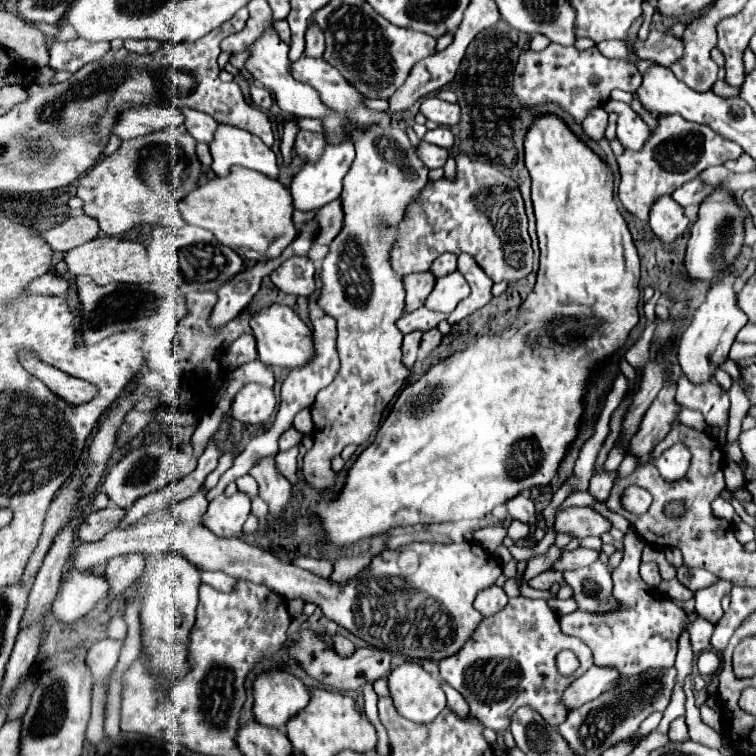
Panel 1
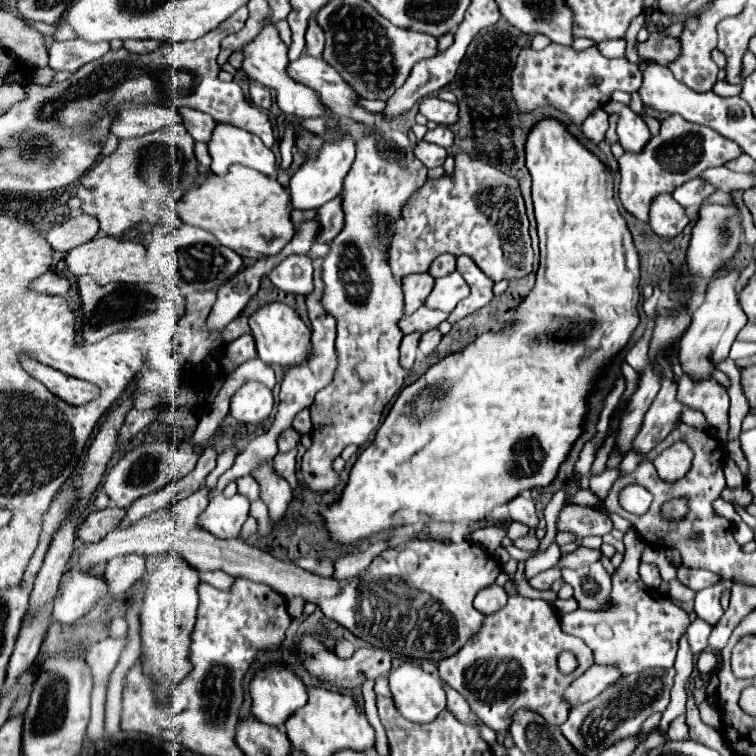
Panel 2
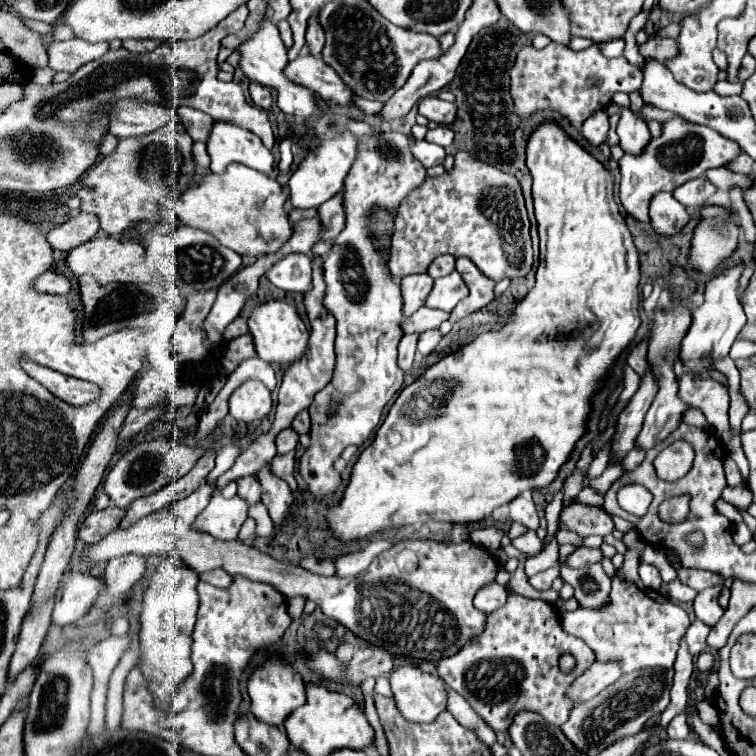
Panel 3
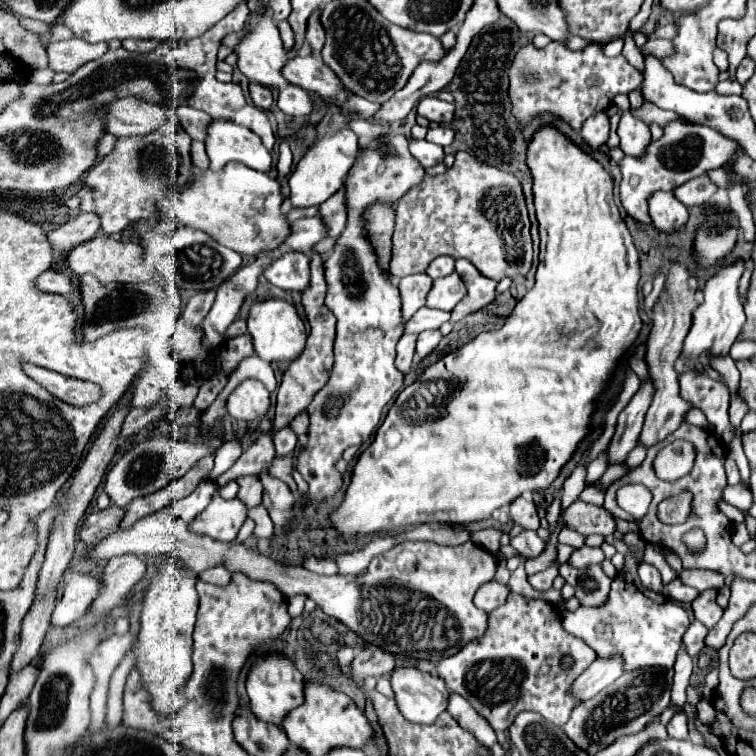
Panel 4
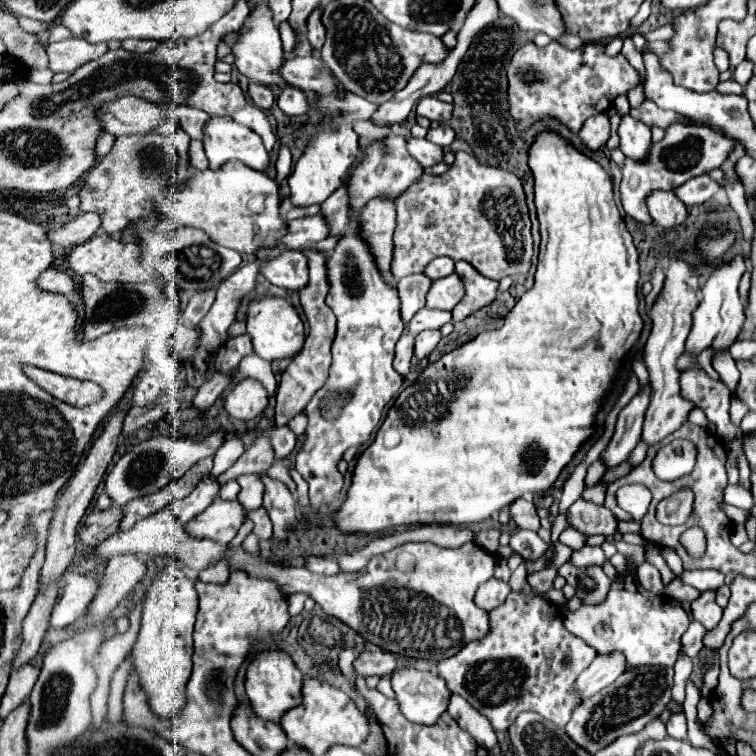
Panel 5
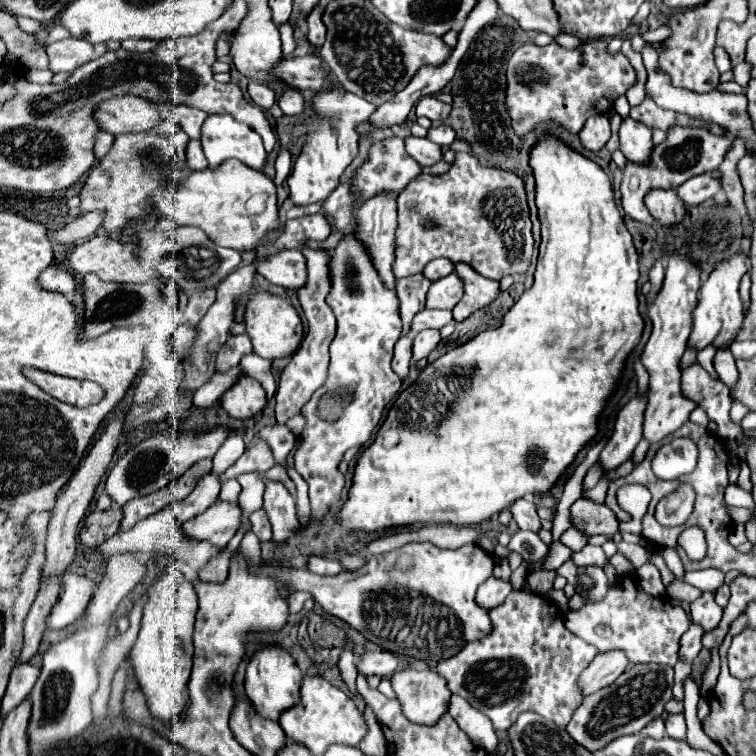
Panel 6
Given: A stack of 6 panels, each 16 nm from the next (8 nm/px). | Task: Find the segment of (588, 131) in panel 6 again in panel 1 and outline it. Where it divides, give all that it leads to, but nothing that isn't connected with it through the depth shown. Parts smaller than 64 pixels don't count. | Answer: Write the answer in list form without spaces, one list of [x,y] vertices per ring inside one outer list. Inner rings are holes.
[[[596,106],[592,108],[592,112],[588,112],[588,116],[584,118],[582,122],[582,128],[584,132],[592,138],[592,140],[600,140],[604,136],[604,130],[606,130],[606,124],[608,124],[608,114],[602,106]]]

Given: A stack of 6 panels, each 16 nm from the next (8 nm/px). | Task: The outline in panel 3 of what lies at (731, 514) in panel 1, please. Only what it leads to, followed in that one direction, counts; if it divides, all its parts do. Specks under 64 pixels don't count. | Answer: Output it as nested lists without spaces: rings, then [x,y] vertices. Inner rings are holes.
[[[722,498],[716,502],[716,512],[720,512],[722,516],[726,516],[731,523],[738,524],[742,522],[742,516],[738,514],[738,510],[736,510],[732,504],[724,502]]]

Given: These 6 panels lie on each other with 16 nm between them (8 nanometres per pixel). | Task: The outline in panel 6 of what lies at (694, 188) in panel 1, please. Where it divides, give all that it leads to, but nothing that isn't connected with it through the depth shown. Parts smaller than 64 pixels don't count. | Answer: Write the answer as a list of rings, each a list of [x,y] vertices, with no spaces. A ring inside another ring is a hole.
[[[708,172],[706,174],[700,174],[696,178],[690,178],[686,180],[682,186],[676,188],[676,194],[680,196],[680,200],[688,206],[698,206],[706,200],[710,200],[716,192],[720,190],[720,184],[718,180],[714,180]]]

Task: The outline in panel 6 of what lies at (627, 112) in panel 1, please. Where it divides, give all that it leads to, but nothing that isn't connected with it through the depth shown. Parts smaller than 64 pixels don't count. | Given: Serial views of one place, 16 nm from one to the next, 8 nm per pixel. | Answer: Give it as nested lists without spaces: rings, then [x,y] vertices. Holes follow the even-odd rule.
[[[628,116],[622,120],[618,134],[620,134],[620,150],[628,160],[648,162],[648,156],[652,152],[652,132],[648,126]]]

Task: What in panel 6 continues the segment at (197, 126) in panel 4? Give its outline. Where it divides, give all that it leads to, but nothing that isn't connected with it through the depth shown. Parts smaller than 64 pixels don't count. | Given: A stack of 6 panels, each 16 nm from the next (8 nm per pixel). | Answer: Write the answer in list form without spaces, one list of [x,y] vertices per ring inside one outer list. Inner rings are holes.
[[[156,104],[160,108],[160,112],[164,112],[164,118],[176,118],[176,122],[184,128],[184,132],[190,138],[198,138],[200,140],[200,128],[204,124],[204,120],[208,118],[206,112],[196,110],[192,106],[170,106],[170,104]]]

